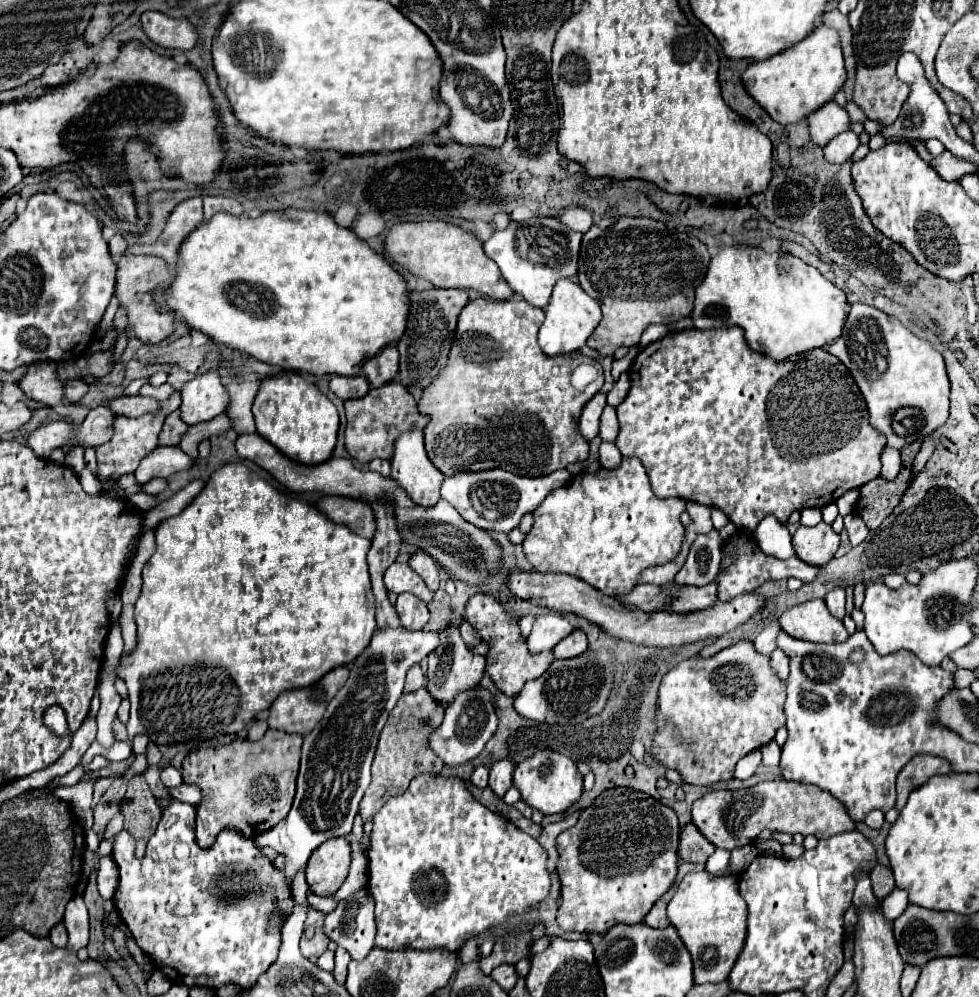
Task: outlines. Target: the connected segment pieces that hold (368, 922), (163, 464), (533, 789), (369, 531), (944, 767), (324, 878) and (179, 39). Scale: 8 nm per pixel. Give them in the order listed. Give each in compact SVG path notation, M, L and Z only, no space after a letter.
M361 888L347 900L341 900L337 908L325 916L323 932L353 958L365 958L375 940L373 908L375 900L371 900L371 892Z
M163 446L155 448L147 458L143 458L133 476L137 484L144 485L153 478L169 478L179 470L187 470L191 464L193 460L185 452L179 452L177 446Z
M539 750L535 756L523 760L513 774L513 786L521 792L521 798L543 814L561 814L571 804L575 804L583 794L583 776L579 774L575 762L555 750Z
M327 496L319 502L321 512L331 518L335 524L349 526L355 534L363 538L373 538L375 534L375 514L371 510L371 504L365 500L351 500L343 496Z
M917 754L897 776L897 804L895 808L901 810L907 802L907 796L923 786L929 778L937 774L951 774L951 764L945 758L931 756L931 754Z
M345 838L323 842L307 864L307 884L317 896L333 896L345 882L351 864L351 846Z
M145 12L141 26L145 34L163 48L193 50L197 44L197 32L189 20L175 20L161 12Z

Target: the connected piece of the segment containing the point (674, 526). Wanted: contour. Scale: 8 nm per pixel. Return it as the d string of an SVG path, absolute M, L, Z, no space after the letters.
M623 458L613 470L599 468L597 472L575 474L565 486L553 490L533 512L535 524L523 542L523 552L533 570L565 572L581 578L603 594L619 598L623 592L631 592L631 588L637 586L637 578L643 570L669 564L679 556L685 540L685 526L681 524L685 504L687 502L679 498L661 500L655 496L643 464L639 464L639 460Z

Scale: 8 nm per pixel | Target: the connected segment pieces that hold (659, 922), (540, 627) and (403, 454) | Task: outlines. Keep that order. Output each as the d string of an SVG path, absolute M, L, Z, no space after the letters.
M677 884L671 886L669 892L663 894L663 896L653 904L653 908L649 910L649 914L647 914L645 920L643 920L647 926L653 926L653 928L667 928L667 926L669 926L669 918L667 918L667 914L665 914L665 908L667 908L667 904L669 904L669 900L673 898L675 892L677 892Z
M559 612L541 614L537 616L533 624L533 630L527 638L527 646L533 654L553 650L553 646L561 642L565 636L569 636L571 630L575 630L575 626L567 618L563 618Z
M411 430L411 432L405 432L397 438L393 460L391 460L391 476L401 484L401 488L405 488L407 496L411 496L411 500L415 504L419 504L423 508L431 508L439 502L439 498L441 498L439 490L441 490L445 476L427 458L421 430Z

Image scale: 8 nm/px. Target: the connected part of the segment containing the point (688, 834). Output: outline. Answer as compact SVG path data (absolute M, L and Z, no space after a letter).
M685 824L679 836L679 856L685 862L705 864L707 858L715 852L715 846L695 828L695 824Z

